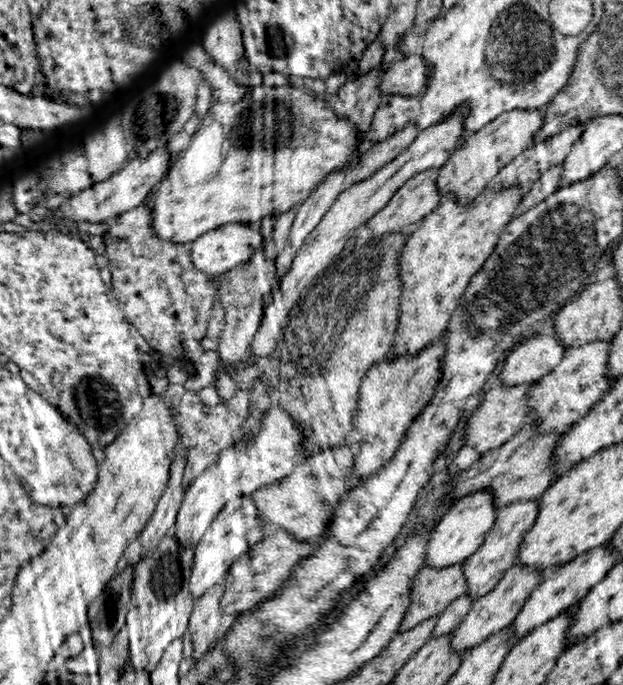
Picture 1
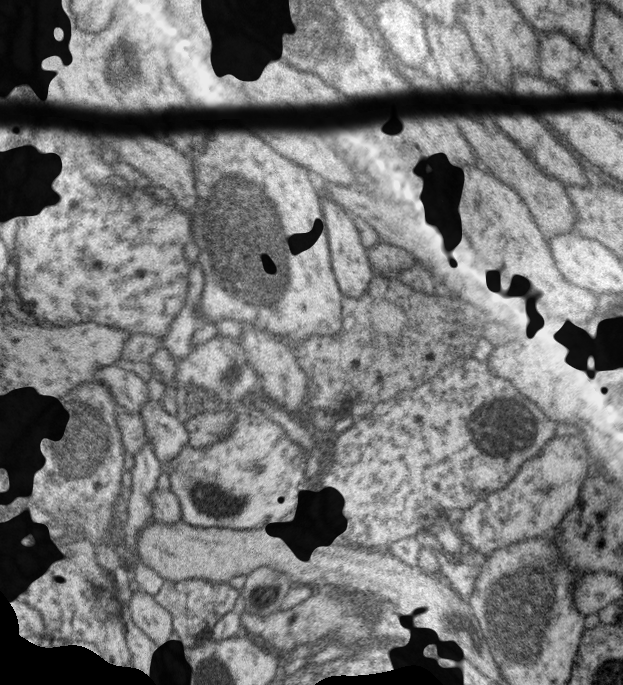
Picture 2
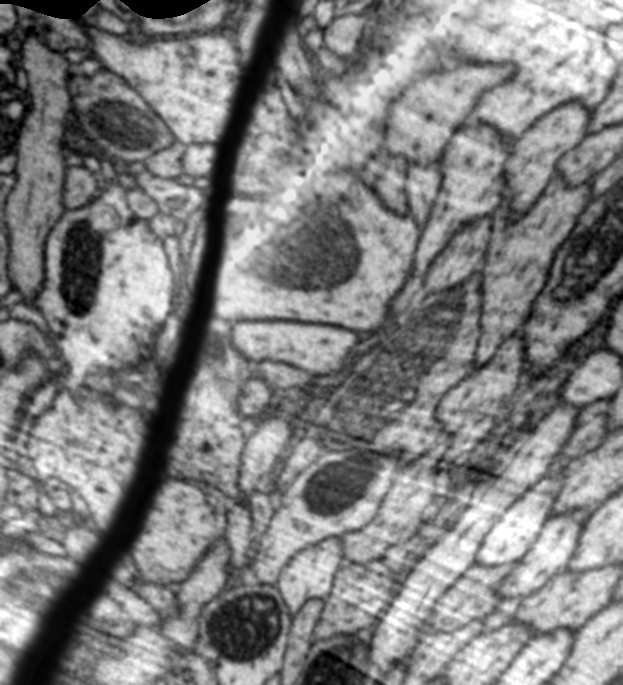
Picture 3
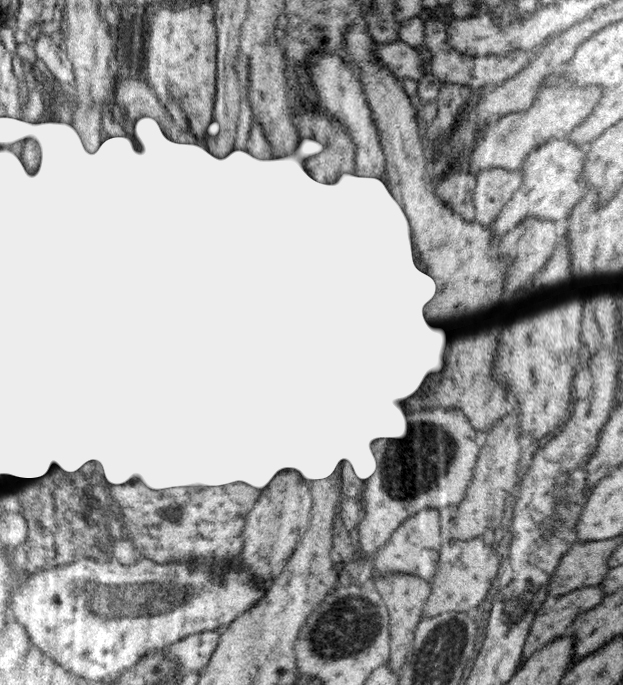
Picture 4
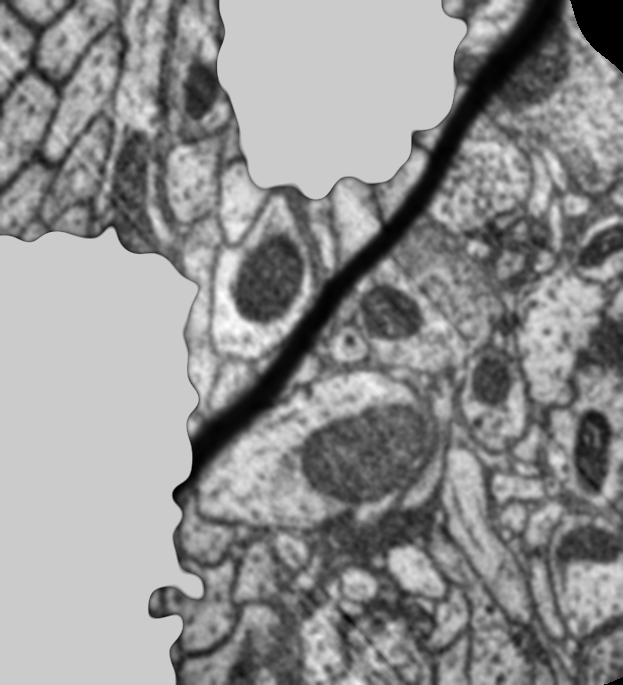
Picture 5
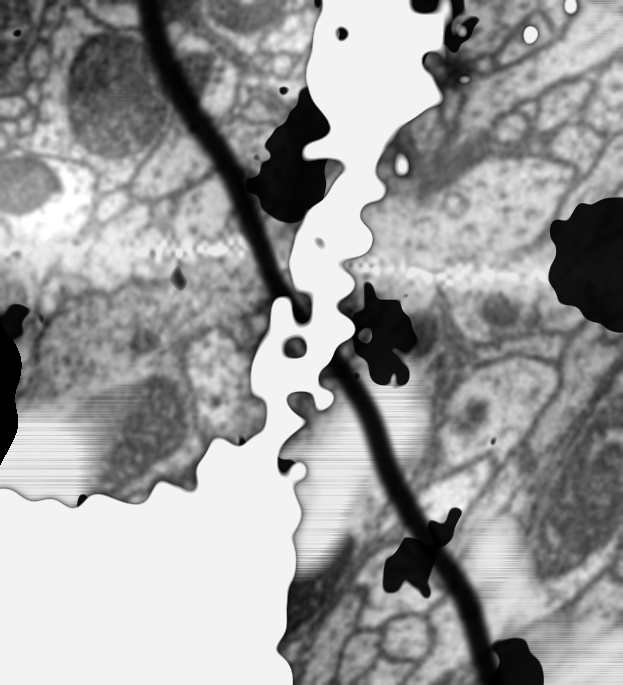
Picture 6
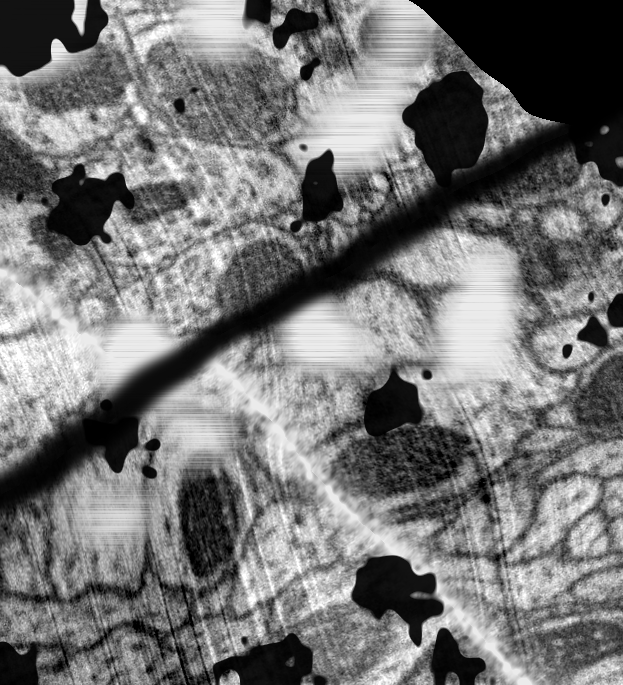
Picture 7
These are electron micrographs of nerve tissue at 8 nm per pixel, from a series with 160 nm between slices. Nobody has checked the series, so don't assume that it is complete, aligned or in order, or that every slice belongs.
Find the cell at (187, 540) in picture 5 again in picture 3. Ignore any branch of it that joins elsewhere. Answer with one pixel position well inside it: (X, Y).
(465, 256)

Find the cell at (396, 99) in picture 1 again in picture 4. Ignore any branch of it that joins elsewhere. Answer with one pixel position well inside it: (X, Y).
(459, 190)

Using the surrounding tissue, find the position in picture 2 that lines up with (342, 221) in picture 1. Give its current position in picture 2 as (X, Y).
(313, 158)

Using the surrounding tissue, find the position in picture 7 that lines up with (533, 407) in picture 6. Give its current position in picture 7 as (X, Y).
(294, 562)

